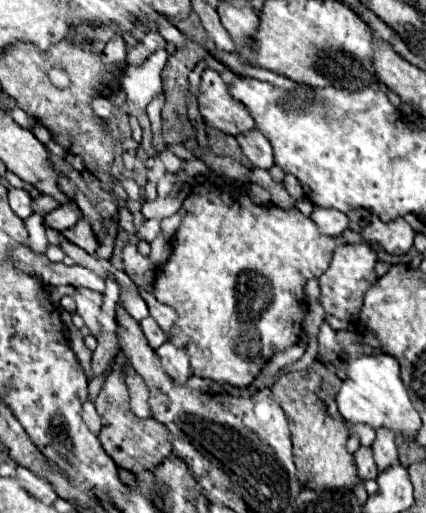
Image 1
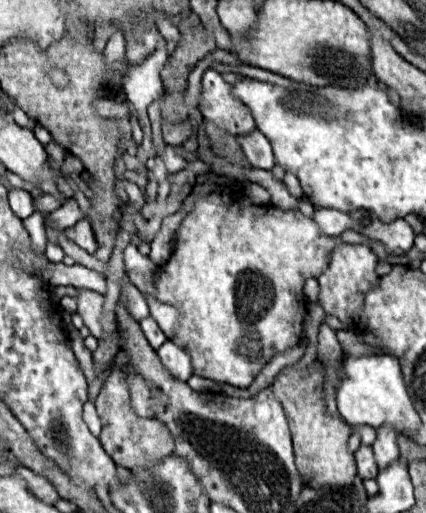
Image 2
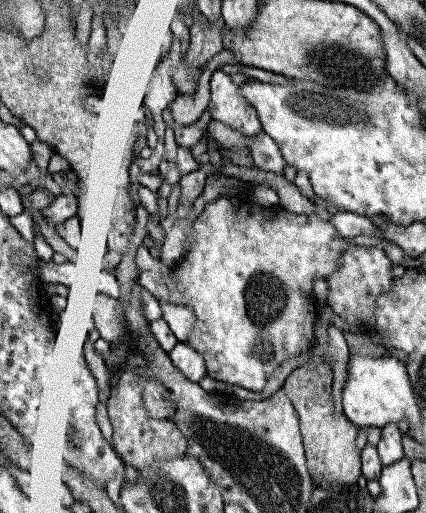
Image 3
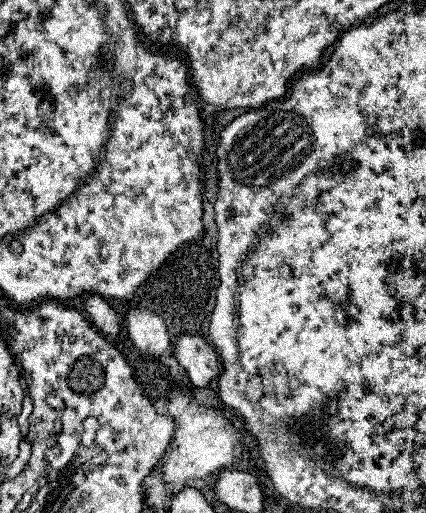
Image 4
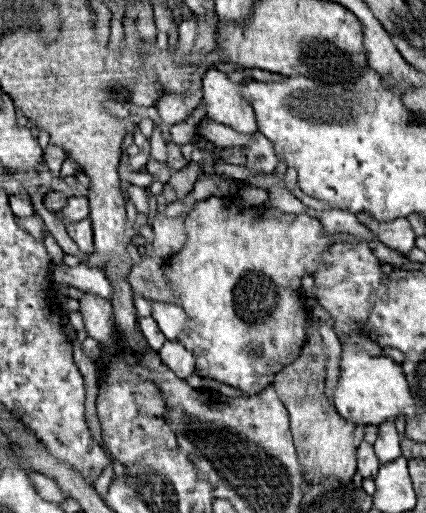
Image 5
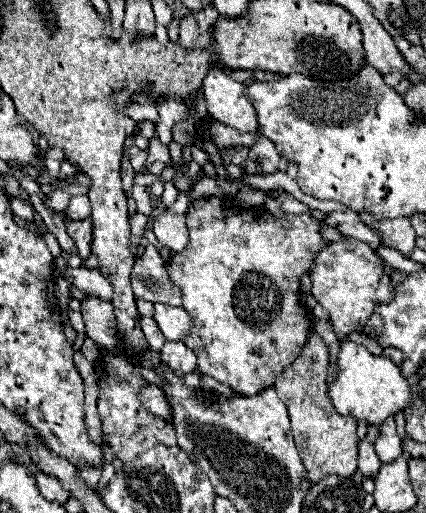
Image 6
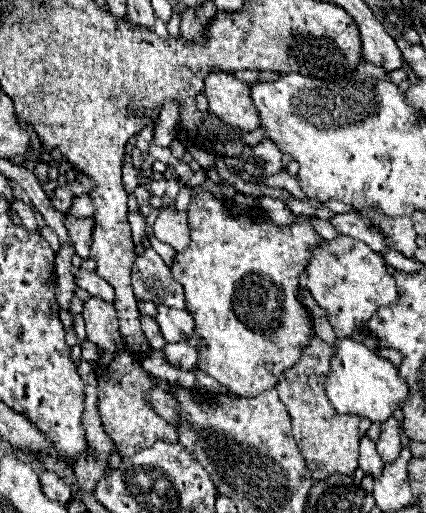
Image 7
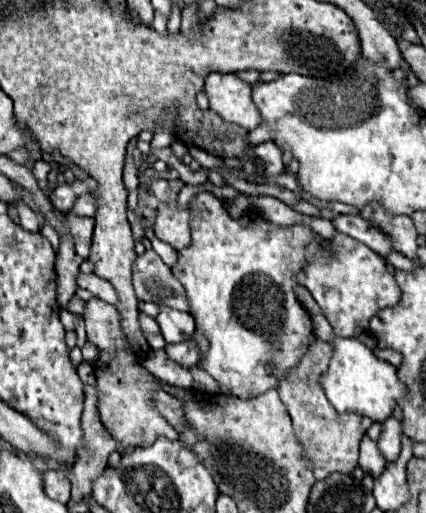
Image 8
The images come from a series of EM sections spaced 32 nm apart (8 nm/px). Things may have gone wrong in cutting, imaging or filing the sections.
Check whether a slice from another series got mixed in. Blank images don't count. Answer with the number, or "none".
4

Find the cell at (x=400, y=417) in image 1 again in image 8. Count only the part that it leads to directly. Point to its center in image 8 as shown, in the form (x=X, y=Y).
(x=355, y=381)

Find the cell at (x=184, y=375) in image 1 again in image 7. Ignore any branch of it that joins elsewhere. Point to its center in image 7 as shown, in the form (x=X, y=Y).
(x=182, y=355)

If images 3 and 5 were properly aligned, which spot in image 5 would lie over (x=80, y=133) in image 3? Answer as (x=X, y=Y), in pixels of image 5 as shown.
(x=95, y=136)

